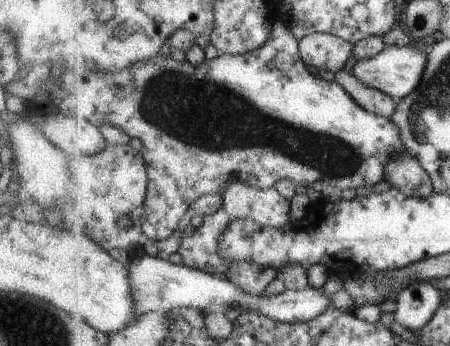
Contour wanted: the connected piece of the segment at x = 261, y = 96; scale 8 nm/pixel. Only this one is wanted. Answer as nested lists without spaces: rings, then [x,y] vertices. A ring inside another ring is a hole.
[[[274,21],[271,39],[265,46],[250,53],[232,56],[231,54],[219,53],[218,57],[206,59],[201,65],[189,65],[189,61],[175,61],[171,56],[154,55],[146,60],[136,61],[127,69],[114,72],[104,72],[101,69],[79,71],[65,70],[63,73],[53,73],[41,86],[41,93],[37,93],[31,99],[23,100],[24,115],[45,115],[55,108],[64,116],[87,118],[95,125],[122,127],[131,137],[137,137],[143,143],[142,153],[148,163],[148,194],[140,213],[139,220],[142,223],[143,233],[153,242],[167,239],[177,229],[180,219],[187,213],[188,207],[198,198],[205,194],[223,195],[233,182],[245,182],[258,188],[270,188],[276,185],[283,178],[292,179],[297,185],[311,185],[316,181],[321,181],[325,185],[331,185],[337,191],[347,189],[347,187],[363,187],[369,185],[373,190],[386,186],[386,163],[389,158],[405,151],[402,140],[401,128],[391,119],[371,113],[365,109],[350,93],[347,93],[343,86],[335,81],[326,81],[320,76],[316,77],[307,71],[307,67],[299,60],[299,40],[281,21]]]

